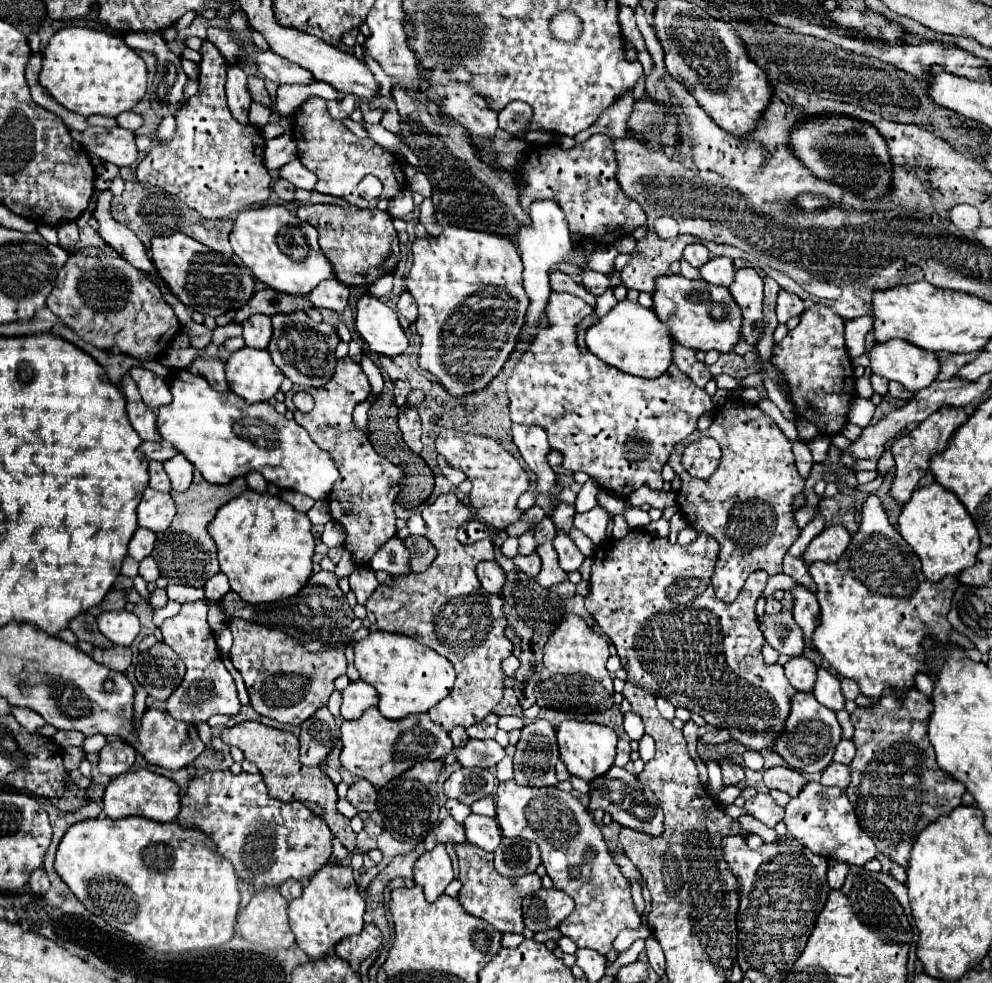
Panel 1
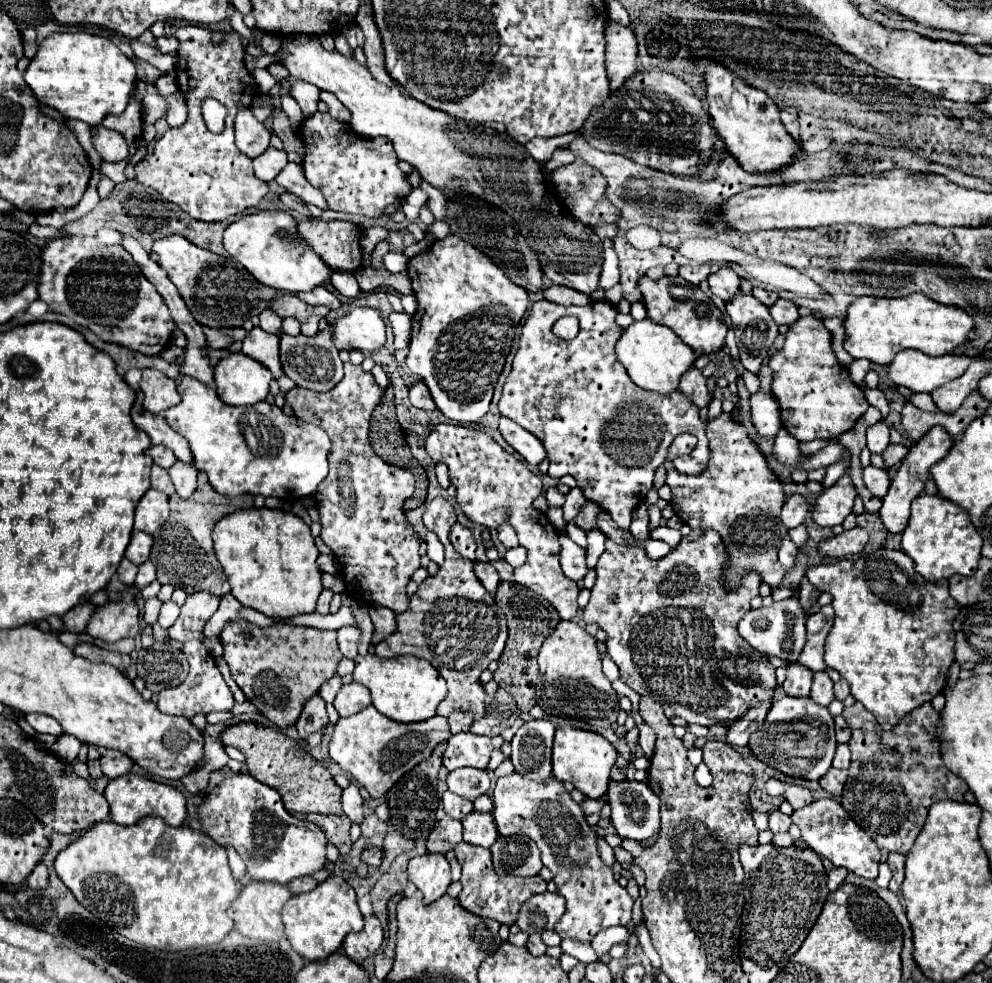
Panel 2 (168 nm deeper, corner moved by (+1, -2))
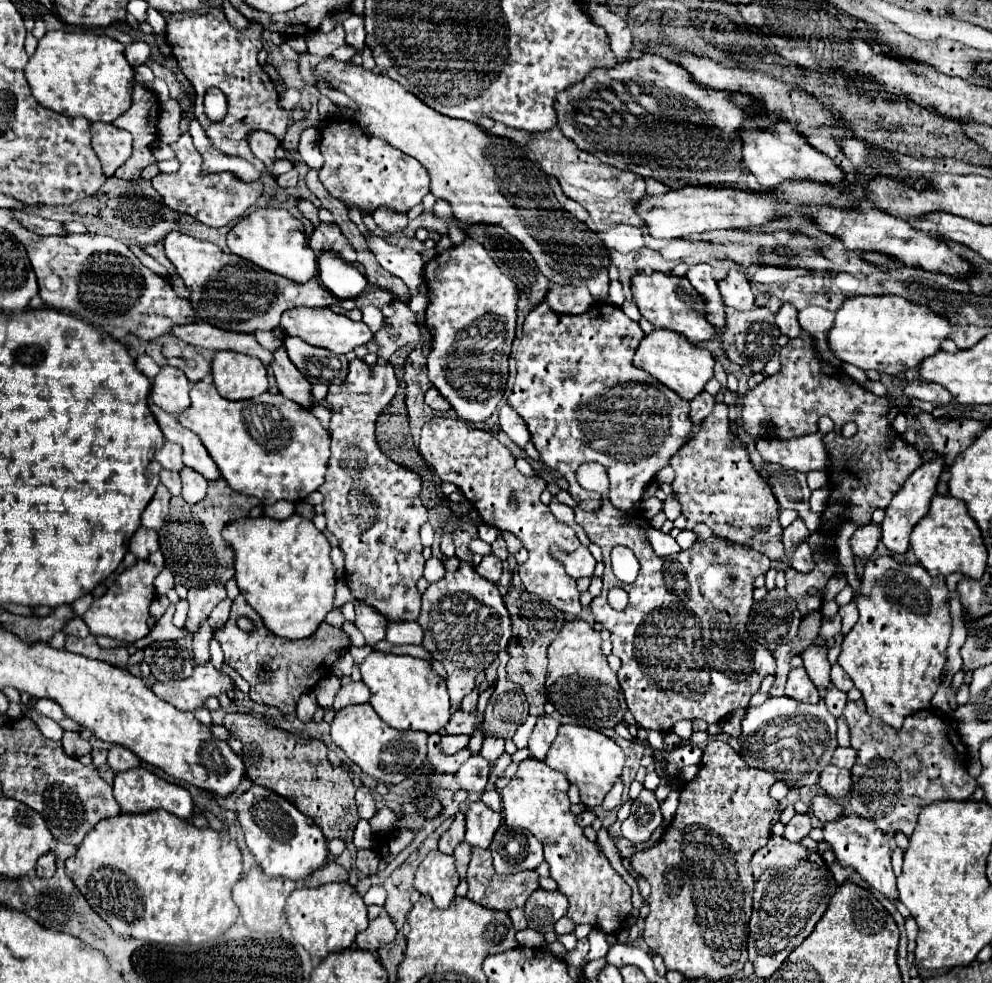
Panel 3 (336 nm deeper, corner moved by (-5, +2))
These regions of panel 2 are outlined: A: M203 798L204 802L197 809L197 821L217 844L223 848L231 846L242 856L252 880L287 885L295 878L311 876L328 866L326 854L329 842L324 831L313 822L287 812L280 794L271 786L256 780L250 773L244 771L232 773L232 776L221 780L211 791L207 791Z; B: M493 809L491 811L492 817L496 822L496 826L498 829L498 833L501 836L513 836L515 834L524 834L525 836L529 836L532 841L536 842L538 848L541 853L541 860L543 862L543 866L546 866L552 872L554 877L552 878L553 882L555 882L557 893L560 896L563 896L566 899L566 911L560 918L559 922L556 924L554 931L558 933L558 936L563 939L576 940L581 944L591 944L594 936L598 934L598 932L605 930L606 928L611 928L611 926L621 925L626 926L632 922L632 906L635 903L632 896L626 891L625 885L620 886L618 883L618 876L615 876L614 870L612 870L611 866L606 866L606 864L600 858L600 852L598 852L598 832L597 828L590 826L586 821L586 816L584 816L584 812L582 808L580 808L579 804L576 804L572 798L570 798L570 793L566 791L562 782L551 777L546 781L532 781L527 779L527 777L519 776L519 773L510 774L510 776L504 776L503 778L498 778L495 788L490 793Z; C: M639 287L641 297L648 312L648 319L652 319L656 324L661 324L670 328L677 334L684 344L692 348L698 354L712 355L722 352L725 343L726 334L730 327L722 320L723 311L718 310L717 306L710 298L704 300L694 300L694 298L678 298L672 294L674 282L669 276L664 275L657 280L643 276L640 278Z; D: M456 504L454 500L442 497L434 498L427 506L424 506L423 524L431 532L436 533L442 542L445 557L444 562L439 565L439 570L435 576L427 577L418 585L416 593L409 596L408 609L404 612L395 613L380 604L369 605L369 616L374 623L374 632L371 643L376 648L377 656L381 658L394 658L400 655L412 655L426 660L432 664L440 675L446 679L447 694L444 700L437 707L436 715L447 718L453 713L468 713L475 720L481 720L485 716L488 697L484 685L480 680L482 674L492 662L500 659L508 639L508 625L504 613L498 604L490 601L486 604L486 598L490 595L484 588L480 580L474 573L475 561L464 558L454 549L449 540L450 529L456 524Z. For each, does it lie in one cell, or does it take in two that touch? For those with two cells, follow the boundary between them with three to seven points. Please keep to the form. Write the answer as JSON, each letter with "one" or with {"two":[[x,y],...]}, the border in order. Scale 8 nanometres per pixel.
{"A":"one","B":"one","C":"one","D":{"two":[[395,613],[394,629],[374,644]]}}

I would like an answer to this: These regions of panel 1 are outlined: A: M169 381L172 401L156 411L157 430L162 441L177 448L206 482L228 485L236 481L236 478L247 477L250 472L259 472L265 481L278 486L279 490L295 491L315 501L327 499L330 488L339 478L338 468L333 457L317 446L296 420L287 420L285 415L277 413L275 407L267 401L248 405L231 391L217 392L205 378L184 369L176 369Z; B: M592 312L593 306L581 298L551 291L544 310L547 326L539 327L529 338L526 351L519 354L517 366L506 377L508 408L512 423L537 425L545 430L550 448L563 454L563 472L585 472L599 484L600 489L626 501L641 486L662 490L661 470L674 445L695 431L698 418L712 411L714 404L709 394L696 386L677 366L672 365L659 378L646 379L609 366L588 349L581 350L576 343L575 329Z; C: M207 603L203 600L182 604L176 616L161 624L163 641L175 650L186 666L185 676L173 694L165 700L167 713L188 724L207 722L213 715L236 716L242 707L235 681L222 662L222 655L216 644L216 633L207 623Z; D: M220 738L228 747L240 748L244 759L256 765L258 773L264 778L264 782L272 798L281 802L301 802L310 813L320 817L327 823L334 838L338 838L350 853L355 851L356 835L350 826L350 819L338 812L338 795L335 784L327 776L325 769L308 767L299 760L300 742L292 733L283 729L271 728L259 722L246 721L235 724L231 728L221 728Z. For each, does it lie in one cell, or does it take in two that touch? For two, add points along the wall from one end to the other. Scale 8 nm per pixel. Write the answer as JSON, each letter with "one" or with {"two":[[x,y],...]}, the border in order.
{"A":"one","B":"one","C":"one","D":"one"}

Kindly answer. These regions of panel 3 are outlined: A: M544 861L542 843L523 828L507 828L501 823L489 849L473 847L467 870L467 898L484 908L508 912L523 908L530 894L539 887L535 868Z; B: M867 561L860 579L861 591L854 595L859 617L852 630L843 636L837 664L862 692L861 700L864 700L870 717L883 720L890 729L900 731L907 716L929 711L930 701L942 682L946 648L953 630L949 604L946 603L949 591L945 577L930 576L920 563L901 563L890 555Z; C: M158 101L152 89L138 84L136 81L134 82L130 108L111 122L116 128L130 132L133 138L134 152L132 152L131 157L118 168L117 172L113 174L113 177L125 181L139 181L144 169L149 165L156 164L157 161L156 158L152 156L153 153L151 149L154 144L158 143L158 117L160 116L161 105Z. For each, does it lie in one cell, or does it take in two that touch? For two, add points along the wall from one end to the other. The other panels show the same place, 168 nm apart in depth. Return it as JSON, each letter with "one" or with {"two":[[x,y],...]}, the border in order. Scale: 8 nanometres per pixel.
{"A":{"two":[[489,848],[493,867],[499,873],[534,870]]},"B":"one","C":"one"}

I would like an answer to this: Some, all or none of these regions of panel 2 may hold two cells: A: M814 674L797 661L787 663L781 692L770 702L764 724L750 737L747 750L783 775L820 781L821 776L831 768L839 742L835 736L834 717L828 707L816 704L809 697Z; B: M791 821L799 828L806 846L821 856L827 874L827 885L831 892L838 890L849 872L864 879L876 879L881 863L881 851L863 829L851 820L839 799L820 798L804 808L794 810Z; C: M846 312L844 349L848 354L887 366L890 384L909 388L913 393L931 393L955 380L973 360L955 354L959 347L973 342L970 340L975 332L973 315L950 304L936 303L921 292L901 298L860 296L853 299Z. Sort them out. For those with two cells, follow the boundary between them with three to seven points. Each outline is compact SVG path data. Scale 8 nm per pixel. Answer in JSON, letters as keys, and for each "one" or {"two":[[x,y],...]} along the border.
{"A":{"two":[[781,692],[785,692],[788,695],[808,697]]},"B":{"two":[[821,858],[825,857],[835,865],[844,866],[849,871]]},"C":{"two":[[954,353],[936,356],[905,348],[899,350],[886,365]]}}

